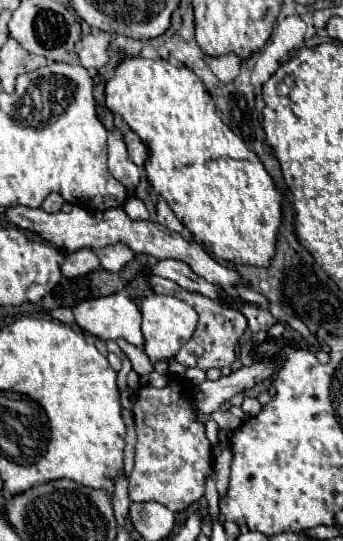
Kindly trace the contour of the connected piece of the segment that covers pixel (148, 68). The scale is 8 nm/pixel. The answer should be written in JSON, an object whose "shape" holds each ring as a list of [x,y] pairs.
{"shape":[[[124,59],[118,65],[116,75],[106,83],[106,105],[110,111],[118,113],[148,147],[148,181],[166,199],[176,217],[192,231],[196,243],[214,257],[234,265],[270,267],[270,261],[276,255],[278,229],[282,225],[282,195],[276,191],[272,177],[258,155],[220,121],[214,101],[188,67],[174,67],[162,59]]]}

